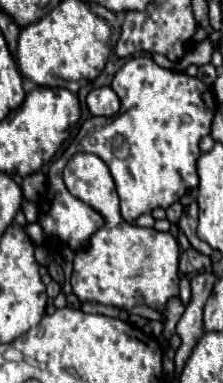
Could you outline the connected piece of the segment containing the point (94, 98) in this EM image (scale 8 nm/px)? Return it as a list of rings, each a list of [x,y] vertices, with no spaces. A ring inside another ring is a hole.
[[[109,86],[91,90],[87,94],[87,106],[89,106],[93,116],[107,116],[107,118],[111,118],[111,116],[117,116],[117,112],[119,112],[117,94]]]

